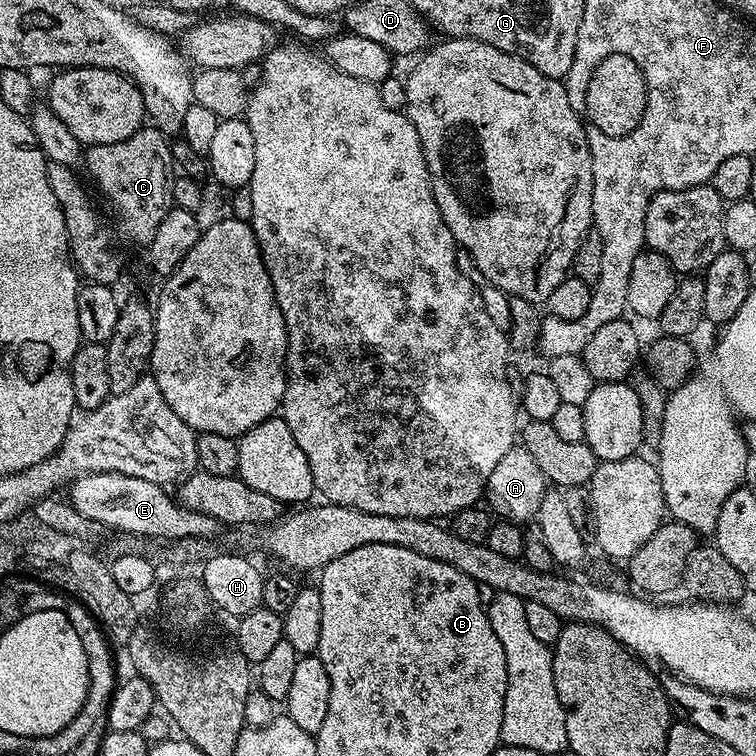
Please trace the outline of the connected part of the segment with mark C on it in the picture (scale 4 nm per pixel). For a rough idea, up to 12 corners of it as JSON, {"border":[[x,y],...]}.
{"border":[[141,126],[82,156],[120,228],[146,246],[167,214],[169,137]]}

